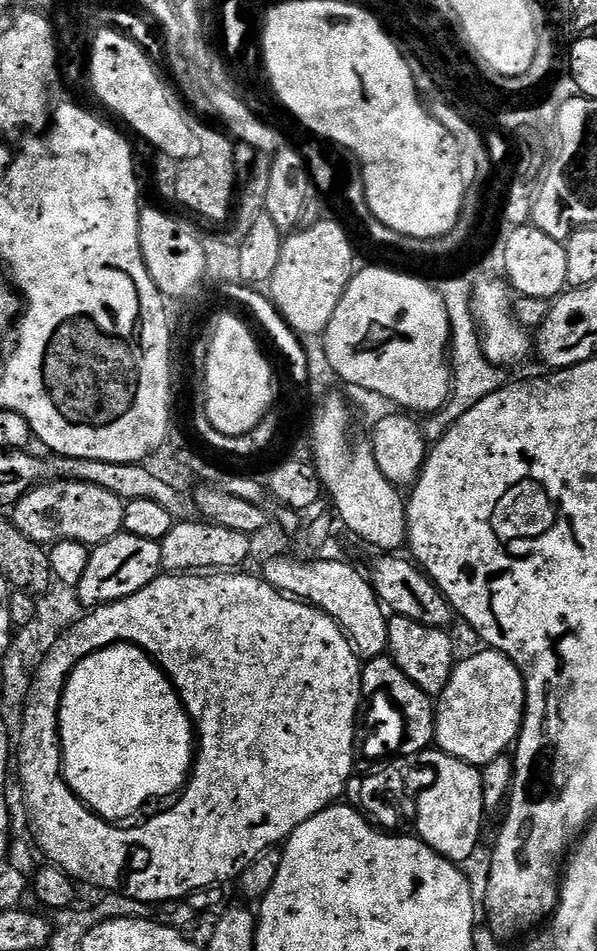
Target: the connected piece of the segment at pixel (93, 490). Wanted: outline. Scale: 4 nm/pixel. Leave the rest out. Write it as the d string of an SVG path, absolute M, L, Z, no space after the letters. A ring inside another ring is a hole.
M49 479L37 484L11 509L12 521L34 542L51 546L59 540L95 546L124 532L124 505L110 490L81 480Z

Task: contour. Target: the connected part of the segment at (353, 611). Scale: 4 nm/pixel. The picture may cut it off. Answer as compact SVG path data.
M291 555L267 557L263 561L265 580L271 588L289 597L305 601L317 608L344 629L361 661L367 662L385 655L388 651L388 621L386 609L376 597L363 571L351 568L340 560L293 560Z

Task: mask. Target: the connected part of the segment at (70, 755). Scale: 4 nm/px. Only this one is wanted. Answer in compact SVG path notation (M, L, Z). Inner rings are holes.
M112 644L108 648L90 654L68 676L68 685L60 698L60 750L64 757L64 780L70 786L73 794L87 808L100 816L128 816L128 812L136 812L144 800L164 800L170 790L174 790L182 778L188 774L188 756L190 756L190 732L184 714L170 690L170 686L162 678L162 666L157 664L154 657L149 656L144 649L136 644Z

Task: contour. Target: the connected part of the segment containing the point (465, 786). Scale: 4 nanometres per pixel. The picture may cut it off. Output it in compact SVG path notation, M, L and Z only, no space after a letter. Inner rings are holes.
M439 750L421 752L418 760L436 771L436 781L416 796L415 835L447 860L461 862L470 859L480 844L480 831L484 828L486 815L481 769Z

